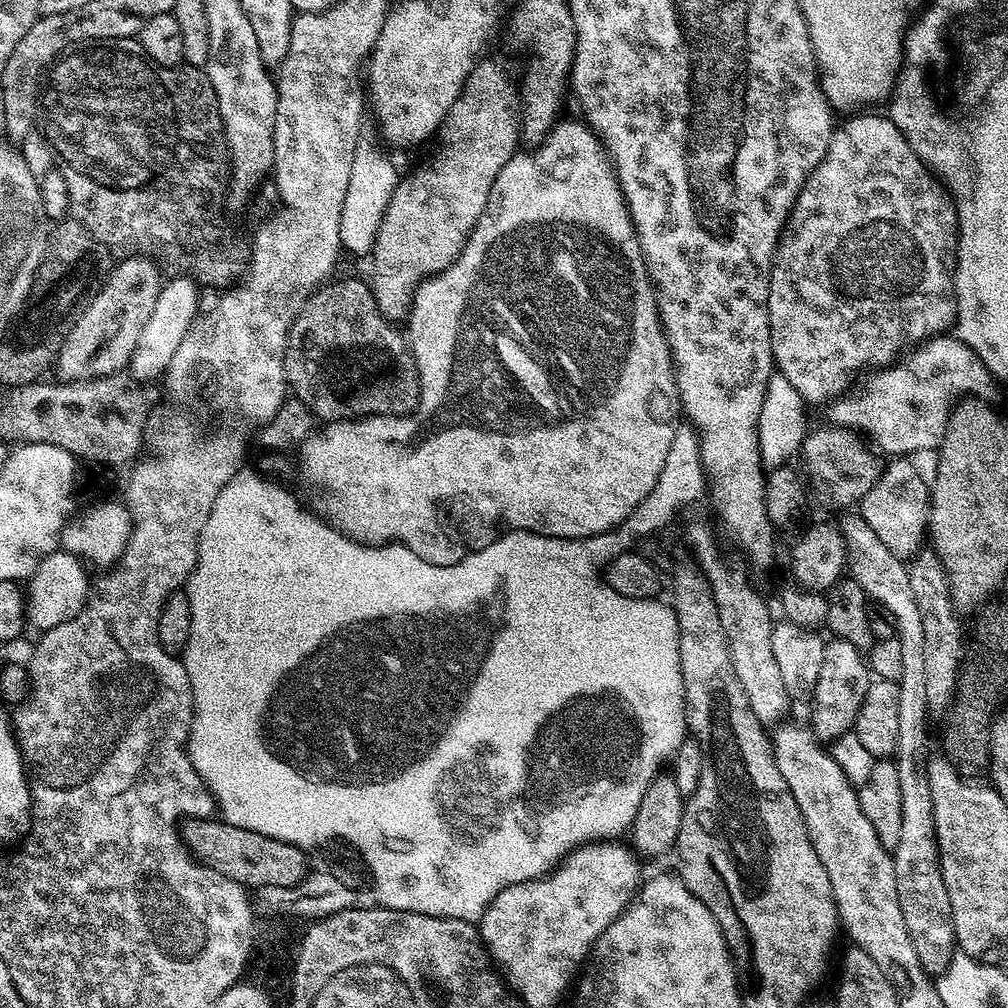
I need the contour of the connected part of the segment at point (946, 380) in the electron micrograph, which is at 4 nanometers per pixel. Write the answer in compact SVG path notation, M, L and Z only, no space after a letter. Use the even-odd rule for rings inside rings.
M952 334L933 336L912 354L905 364L900 362L891 370L881 371L864 397L840 412L841 425L851 425L872 438L880 446L879 451L889 452L892 458L939 449L956 405L965 398L992 398L998 386L993 369L982 362L980 352L955 340Z

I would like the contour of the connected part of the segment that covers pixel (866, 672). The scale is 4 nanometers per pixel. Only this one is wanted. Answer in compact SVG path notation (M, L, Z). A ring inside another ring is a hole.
M829 639L822 650L822 667L814 693L816 705L812 708L810 723L810 731L818 741L836 742L855 729L858 710L862 706L862 698L866 698L869 683L870 669L865 653L854 647L849 640Z

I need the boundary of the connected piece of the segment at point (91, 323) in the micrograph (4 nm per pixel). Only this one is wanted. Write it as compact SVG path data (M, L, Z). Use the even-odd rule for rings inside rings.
M130 256L121 259L113 267L112 273L104 279L100 293L84 307L84 313L72 324L72 329L64 336L54 361L54 372L64 382L76 380L92 380L103 376L115 376L123 373L132 363L134 346L138 346L138 334L142 334L142 326L146 326L150 313L154 310L154 302L158 302L158 294L162 287L161 271L153 261L141 256Z

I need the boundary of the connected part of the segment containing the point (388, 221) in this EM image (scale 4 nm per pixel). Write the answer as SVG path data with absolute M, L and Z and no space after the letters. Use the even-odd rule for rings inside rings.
M481 59L473 66L472 73L464 80L459 98L454 102L454 106L450 106L446 118L440 123L438 139L435 141L435 144L437 143L436 149L433 150L432 157L430 157L425 164L418 165L409 176L404 174L399 177L393 196L390 198L389 204L382 214L379 226L377 226L376 240L373 243L370 253L370 260L372 260L370 291L372 297L378 302L378 310L389 322L397 322L396 320L403 321L412 307L412 296L416 292L416 287L419 286L423 280L428 279L428 277L436 276L439 272L446 271L448 267L459 258L460 251L464 248L464 243L468 241L469 234L474 230L474 226L486 206L488 195L490 194L490 186L494 186L494 178L498 178L498 170L502 170L502 166L506 166L506 162L510 162L510 158L517 155L518 147L516 148L516 143L521 143L521 132L522 128L518 121L518 94L514 80L511 80L511 78L504 73L502 65L495 64L492 60Z

